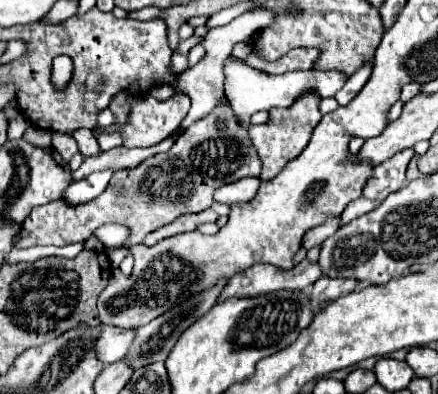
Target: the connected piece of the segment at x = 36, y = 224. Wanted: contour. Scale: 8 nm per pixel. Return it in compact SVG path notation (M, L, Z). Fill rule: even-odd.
M230 105L216 107L208 117L192 123L184 135L172 145L168 153L158 153L142 161L134 169L114 171L110 185L102 195L88 201L88 205L70 207L62 199L32 209L24 221L24 231L16 243L18 249L32 245L70 245L86 241L94 229L106 223L118 223L130 229L126 247L138 245L144 237L162 225L172 223L186 213L200 213L212 205L212 195L218 187L234 183L242 177L258 177L262 161L248 137L248 129L238 125ZM206 139L206 141L202 141ZM192 153L192 159L190 159Z

